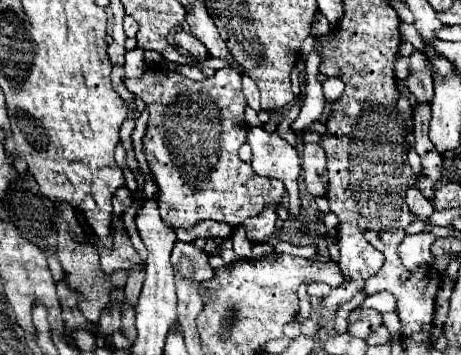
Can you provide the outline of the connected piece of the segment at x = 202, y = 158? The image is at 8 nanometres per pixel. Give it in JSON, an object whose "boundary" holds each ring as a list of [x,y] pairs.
{"boundary":[[[157,67],[157,71],[149,69],[139,79],[125,79],[125,87],[149,107],[149,123],[143,139],[143,149],[155,183],[159,185],[157,201],[161,217],[167,225],[173,229],[189,229],[199,221],[213,219],[231,227],[239,227],[247,217],[259,215],[265,205],[283,201],[285,185],[281,181],[259,177],[249,163],[243,163],[237,157],[237,149],[241,143],[245,143],[247,135],[247,123],[243,115],[247,101],[241,93],[241,75],[235,69],[221,69],[213,77],[191,81],[177,71]]]}

